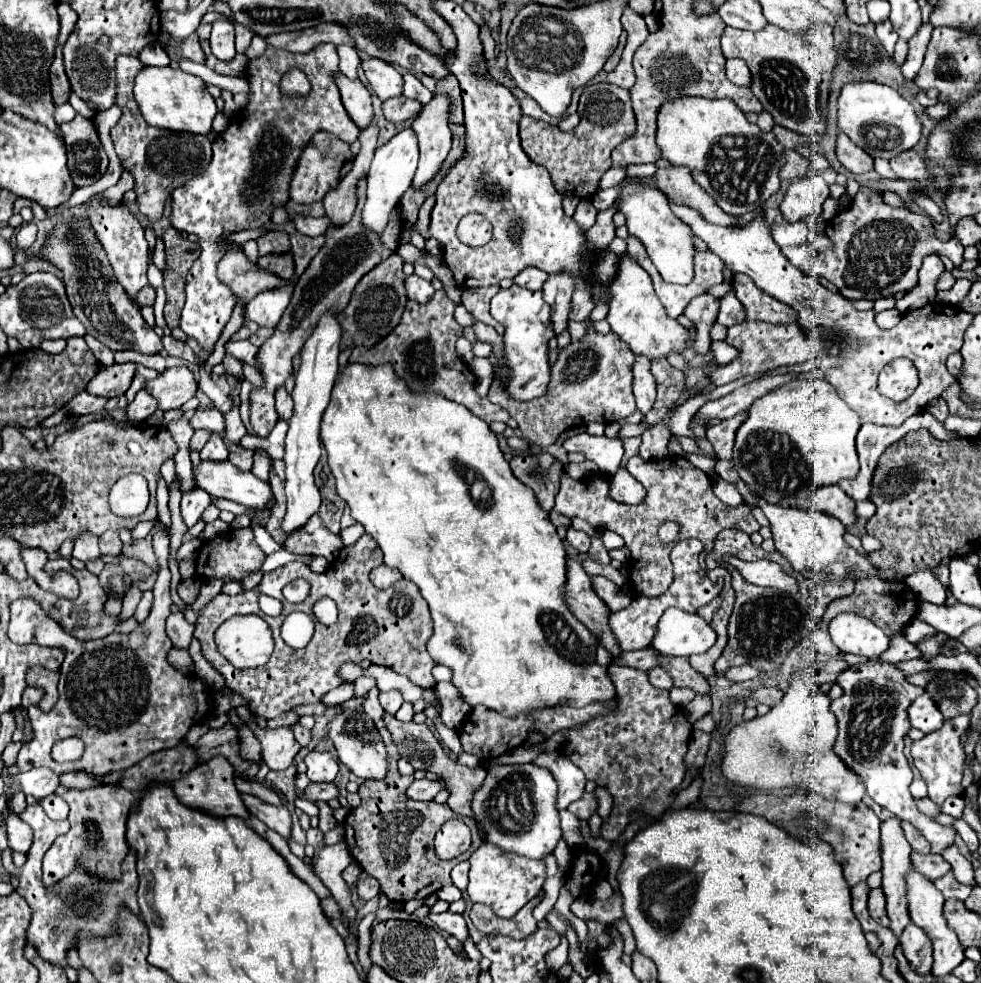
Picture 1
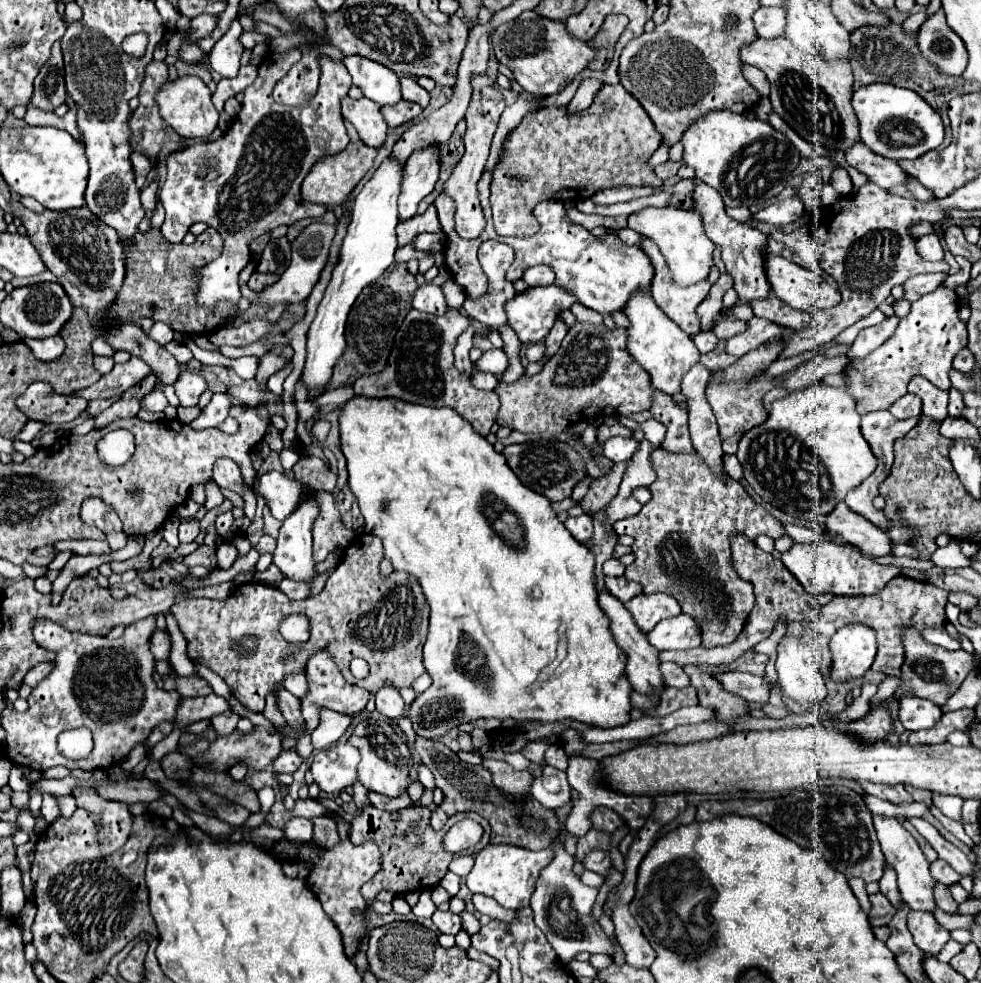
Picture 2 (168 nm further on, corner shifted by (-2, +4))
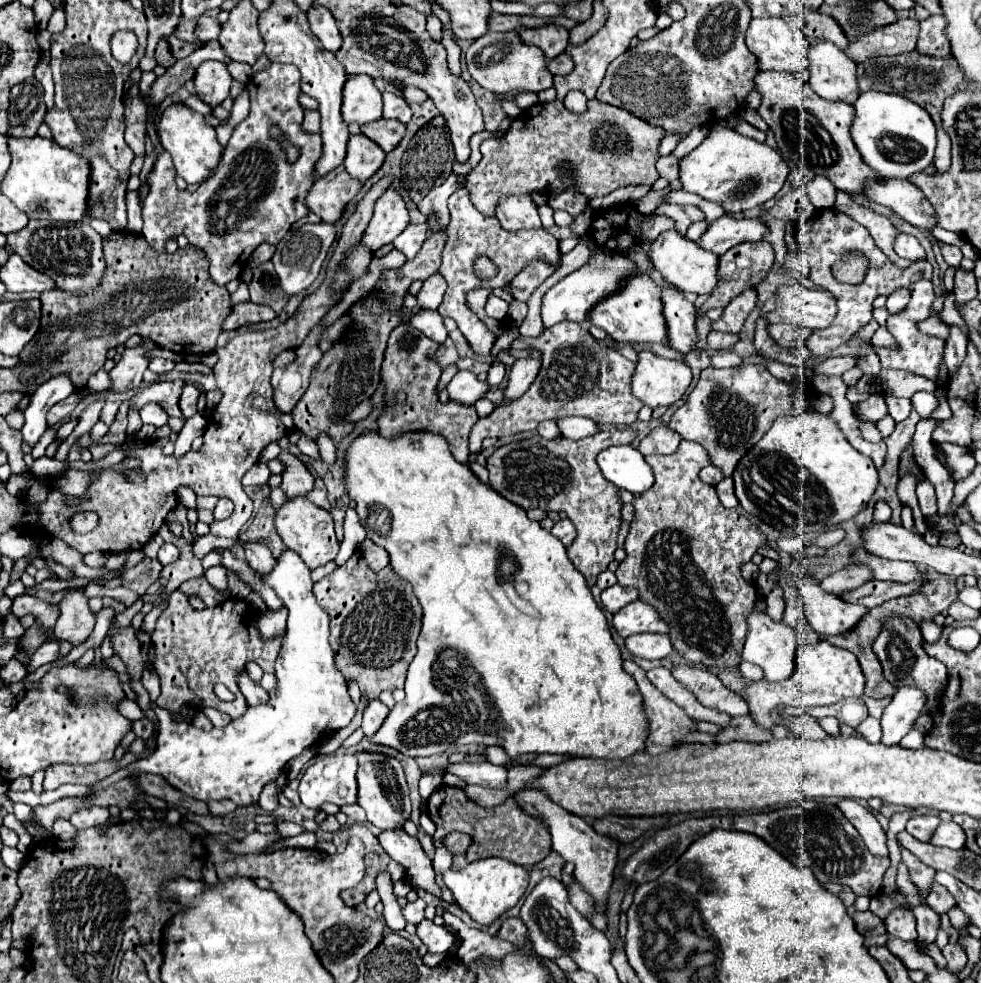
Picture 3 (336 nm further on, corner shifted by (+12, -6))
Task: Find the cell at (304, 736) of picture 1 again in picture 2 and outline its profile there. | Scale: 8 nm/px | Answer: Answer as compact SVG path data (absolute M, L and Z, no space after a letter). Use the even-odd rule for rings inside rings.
M280 690L280 694L278 694L276 698L278 698L278 702L280 702L280 712L284 714L286 722L288 722L292 728L300 730L300 728L304 726L302 714L300 714L300 700L298 700L296 696L292 696L288 690Z

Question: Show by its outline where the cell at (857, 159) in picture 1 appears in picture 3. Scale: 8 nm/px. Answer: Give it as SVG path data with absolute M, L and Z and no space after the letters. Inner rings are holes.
M896 178L878 180L870 184L870 188L866 188L866 198L870 202L892 208L908 224L922 228L926 232L938 226L938 218L934 214L932 204L908 180L896 180Z

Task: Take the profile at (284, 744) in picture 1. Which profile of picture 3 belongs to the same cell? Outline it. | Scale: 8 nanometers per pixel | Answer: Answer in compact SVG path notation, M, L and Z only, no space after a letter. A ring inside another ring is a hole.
M274 782L274 784L266 784L266 788L262 790L262 796L260 796L258 806L260 806L264 812L274 812L274 810L278 808L278 790L276 790L276 782Z

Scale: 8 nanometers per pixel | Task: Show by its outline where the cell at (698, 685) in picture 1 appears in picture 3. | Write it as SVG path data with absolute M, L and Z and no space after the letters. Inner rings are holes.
M738 716L732 718L730 726L724 728L720 734L714 736L716 742L720 744L728 744L732 740L742 740L742 742L754 742L754 744L762 744L762 742L770 742L774 738L772 732L766 732L764 728L758 728L750 716Z

